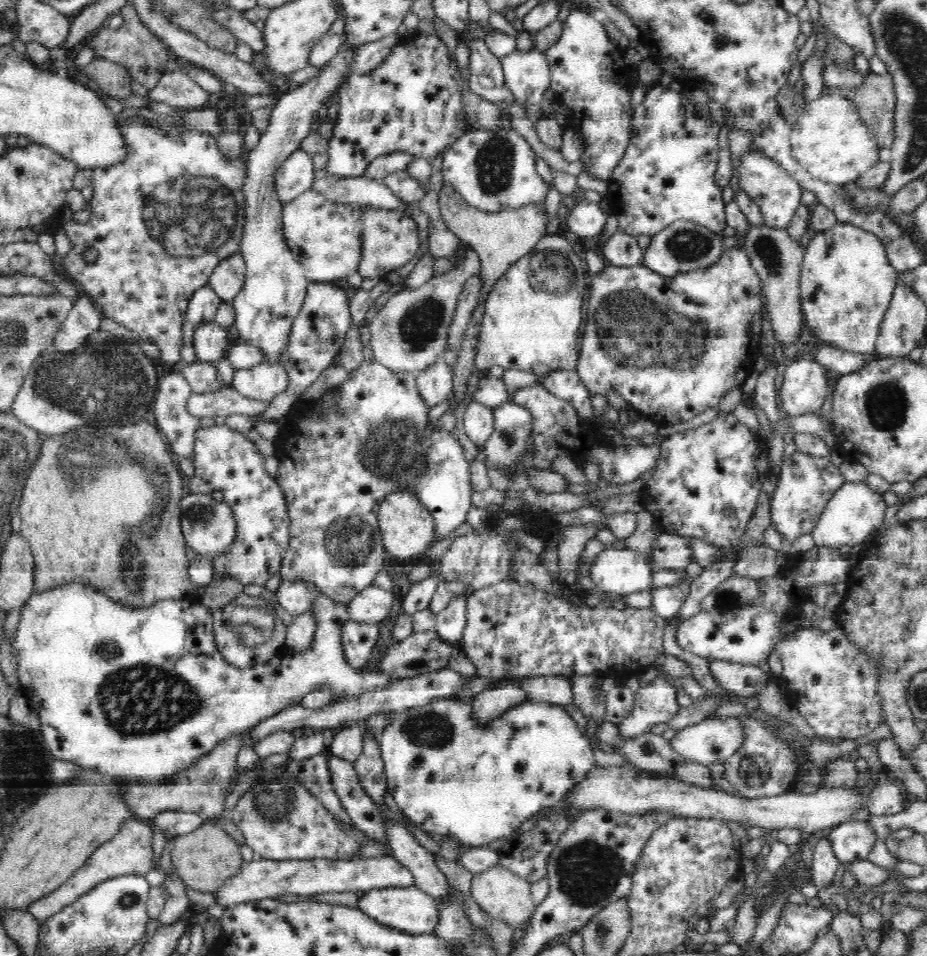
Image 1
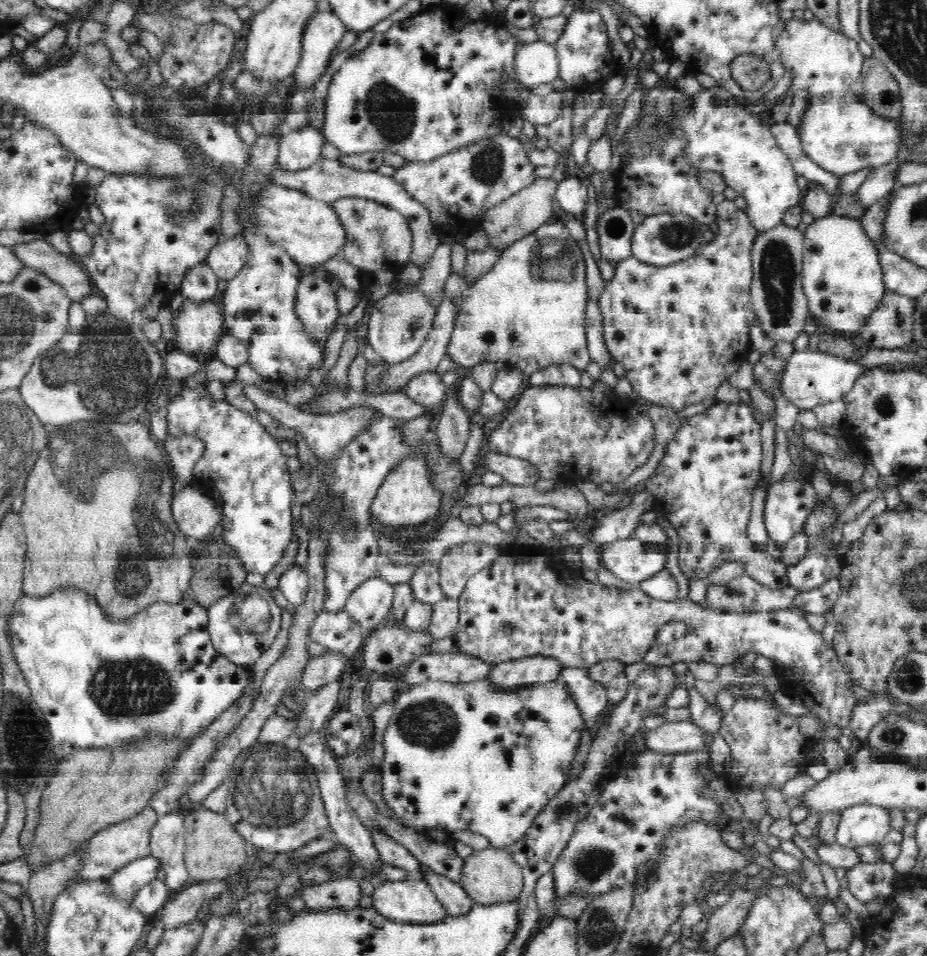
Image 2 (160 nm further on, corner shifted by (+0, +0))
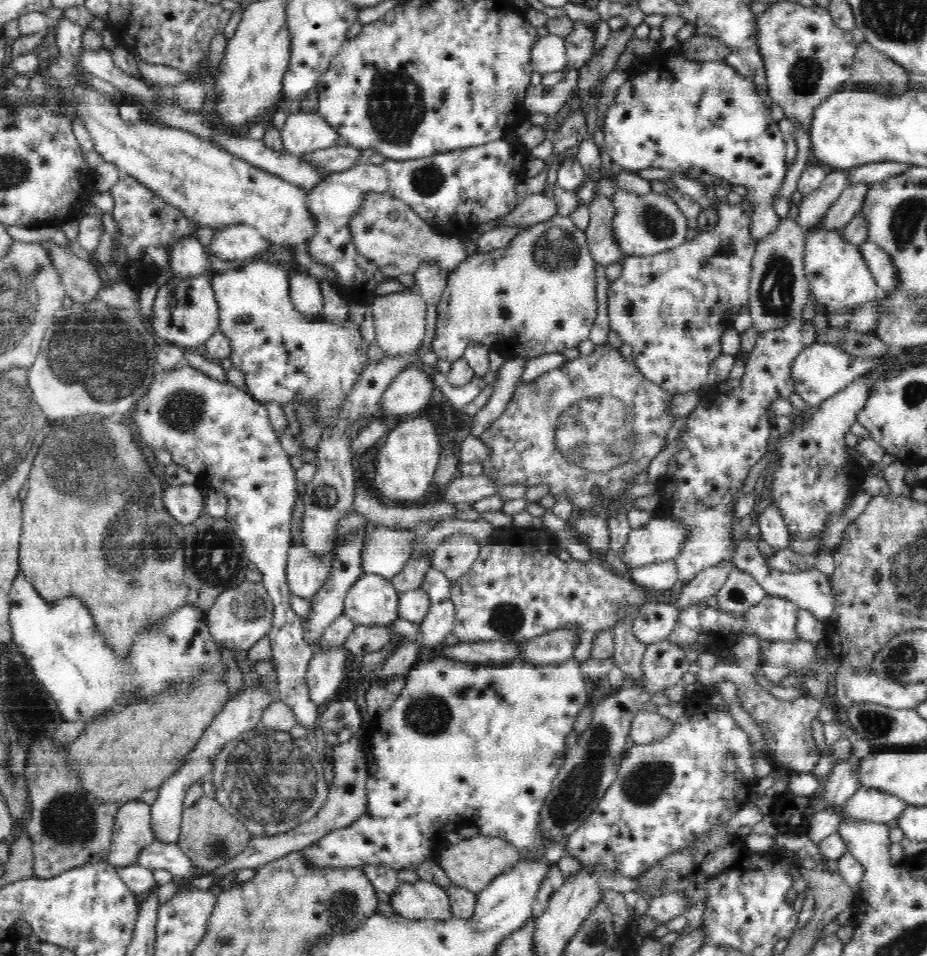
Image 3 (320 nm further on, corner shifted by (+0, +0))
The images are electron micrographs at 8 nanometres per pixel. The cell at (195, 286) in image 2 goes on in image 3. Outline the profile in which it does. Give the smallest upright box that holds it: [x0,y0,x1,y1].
[171,240,212,278]

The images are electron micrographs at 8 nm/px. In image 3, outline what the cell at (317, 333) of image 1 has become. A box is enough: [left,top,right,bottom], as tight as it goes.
[291,273,324,316]

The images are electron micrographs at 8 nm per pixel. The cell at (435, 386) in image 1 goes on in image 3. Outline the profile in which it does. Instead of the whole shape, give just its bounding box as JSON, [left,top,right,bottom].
[380,368,435,419]

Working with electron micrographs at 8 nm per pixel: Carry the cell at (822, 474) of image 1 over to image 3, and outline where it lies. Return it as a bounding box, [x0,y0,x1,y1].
[756,506,790,551]

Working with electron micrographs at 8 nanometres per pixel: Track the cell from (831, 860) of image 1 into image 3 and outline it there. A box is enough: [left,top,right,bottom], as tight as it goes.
[825,753,858,813]

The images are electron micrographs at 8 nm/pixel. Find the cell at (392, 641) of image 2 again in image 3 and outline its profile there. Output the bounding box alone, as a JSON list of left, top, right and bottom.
[343,625,394,656]

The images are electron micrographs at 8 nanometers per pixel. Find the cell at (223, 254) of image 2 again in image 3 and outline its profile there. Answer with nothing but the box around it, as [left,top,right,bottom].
[207,224,268,261]

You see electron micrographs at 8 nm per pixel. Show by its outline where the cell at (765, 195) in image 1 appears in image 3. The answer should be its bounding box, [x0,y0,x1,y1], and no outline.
[602,52,786,241]

